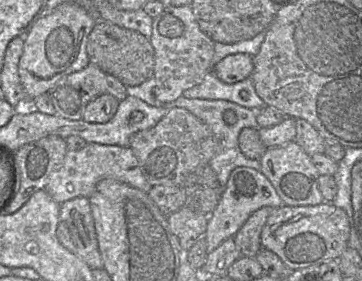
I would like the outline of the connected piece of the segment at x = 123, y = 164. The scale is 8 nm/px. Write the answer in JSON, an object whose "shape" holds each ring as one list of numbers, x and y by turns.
{"shape":[[87,143,79,150,66,152,61,166,49,175,45,190,54,201,62,204,76,197,89,198,96,185,106,178,126,183,145,193,152,187,144,177,130,147]]}

